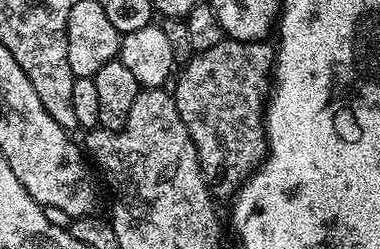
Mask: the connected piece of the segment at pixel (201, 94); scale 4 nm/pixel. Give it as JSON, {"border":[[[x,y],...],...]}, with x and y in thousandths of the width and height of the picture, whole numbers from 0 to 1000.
{"border":[[[603,145],[587,149],[579,177],[545,201],[518,205],[489,249],[489,269],[466,301],[453,345],[458,414],[516,578],[516,627],[526,643],[532,707],[558,739],[566,799],[603,799],[624,751],[639,743],[663,687],[697,639],[705,614],[695,446],[705,422],[705,382],[716,361],[713,297],[721,273],[726,201],[708,165],[634,169]]]}

